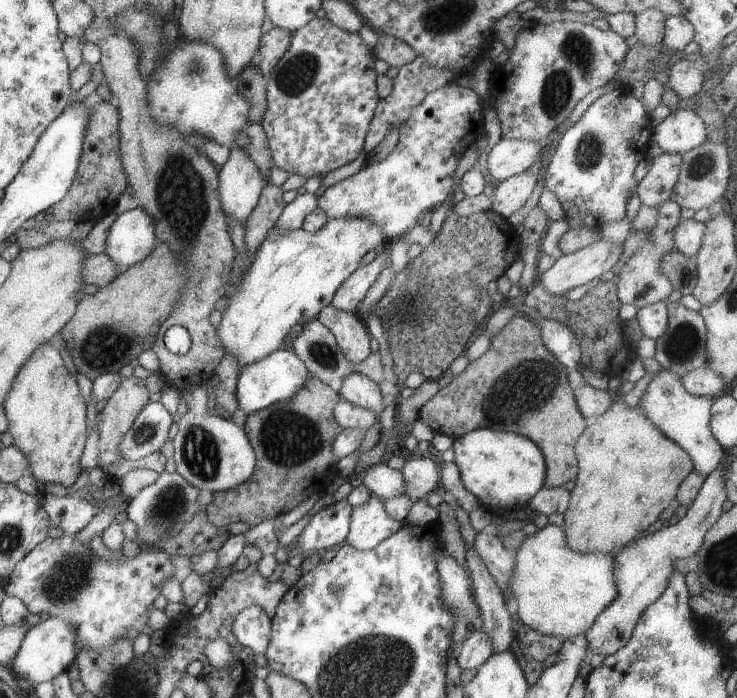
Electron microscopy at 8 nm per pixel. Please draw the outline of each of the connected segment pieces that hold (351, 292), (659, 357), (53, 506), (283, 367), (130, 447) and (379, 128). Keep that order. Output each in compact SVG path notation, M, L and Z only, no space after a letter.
M380 250L371 262L359 265L345 277L332 296L331 306L341 312L355 313L357 303L365 296L367 289L377 278L377 274L383 270L383 266L385 266L385 256Z
M663 300L667 309L667 328L665 332L656 338L656 347L653 358L660 368L673 372L677 378L681 378L685 372L705 365L707 354L705 354L705 340L707 340L707 329L701 315L697 311L685 308L679 301L669 302Z
M41 491L41 496L39 502L48 518L65 534L73 535L79 532L95 514L92 503L76 494L58 498Z
M281 348L267 354L265 358L251 362L249 366L245 366L236 378L234 388L235 400L237 400L238 408L248 415L260 408L269 406L269 404L291 398L303 386L308 372L303 366L303 362L293 354L292 350L281 350Z
M149 401L121 436L117 446L119 454L125 460L139 460L158 451L170 438L175 419L176 416L171 416L159 401Z
M416 56L413 60L401 66L397 75L392 78L391 92L385 98L379 99L377 106L374 108L373 118L370 118L369 130L364 138L363 152L366 154L371 152L383 140L387 132L393 128L399 128L407 120L411 110L425 98L426 94L449 83L453 78L454 75L451 70L429 66L425 62L425 58L421 58L421 56Z

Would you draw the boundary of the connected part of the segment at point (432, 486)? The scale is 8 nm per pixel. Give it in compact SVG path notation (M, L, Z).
M423 455L421 458L412 457L403 463L400 470L405 484L405 492L412 500L422 500L428 496L429 492L438 490L440 474L437 473L435 462Z

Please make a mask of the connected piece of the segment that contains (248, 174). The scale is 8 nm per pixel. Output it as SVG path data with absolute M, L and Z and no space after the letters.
M231 146L229 158L218 168L218 200L223 214L245 227L245 220L255 208L263 186L265 180L261 178L254 162L247 158L247 154L241 148Z

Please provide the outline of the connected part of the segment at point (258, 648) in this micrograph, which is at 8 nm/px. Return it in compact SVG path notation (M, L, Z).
M257 605L243 608L239 614L235 614L231 630L239 644L245 651L253 651L254 654L263 654L269 644L270 618Z

